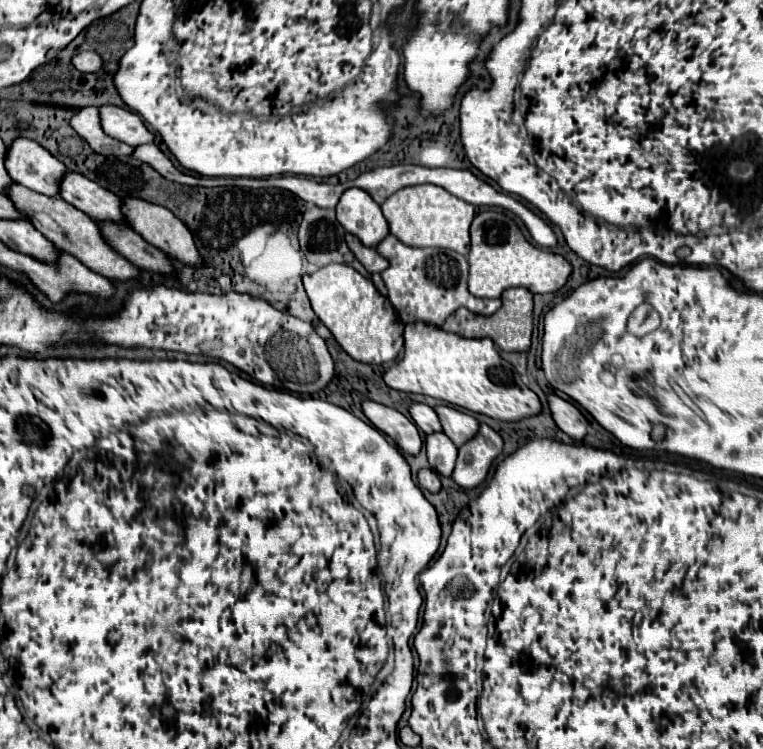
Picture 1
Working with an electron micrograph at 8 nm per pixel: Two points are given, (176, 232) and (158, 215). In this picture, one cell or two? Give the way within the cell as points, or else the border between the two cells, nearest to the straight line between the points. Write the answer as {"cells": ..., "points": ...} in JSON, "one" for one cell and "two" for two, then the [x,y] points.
{"cells":"one","points":[[166,227]]}

